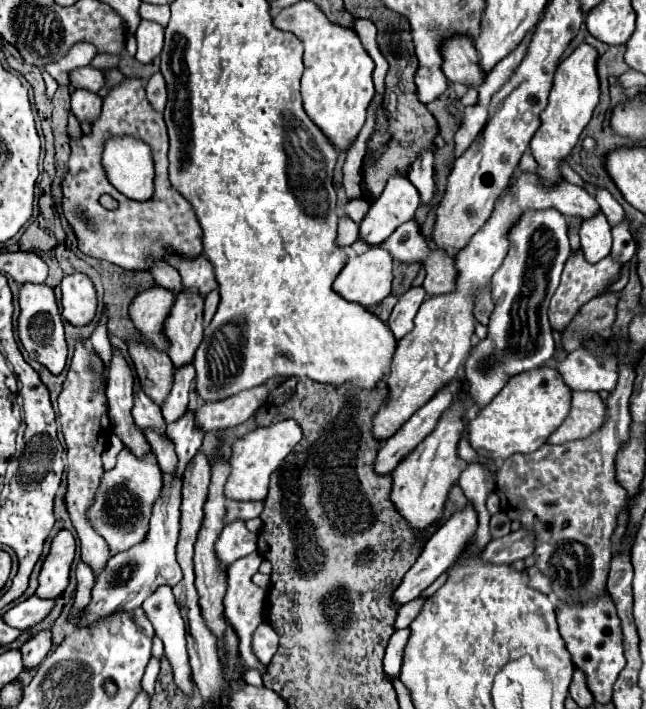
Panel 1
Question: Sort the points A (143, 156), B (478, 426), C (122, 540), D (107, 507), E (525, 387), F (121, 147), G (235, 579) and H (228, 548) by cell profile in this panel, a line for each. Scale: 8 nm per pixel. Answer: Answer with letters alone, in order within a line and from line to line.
A F
B E
C D
G
H

